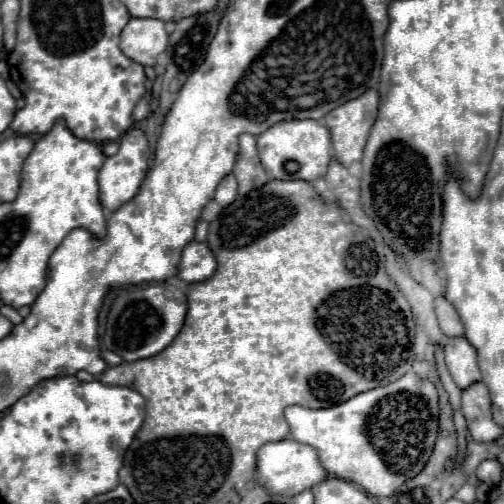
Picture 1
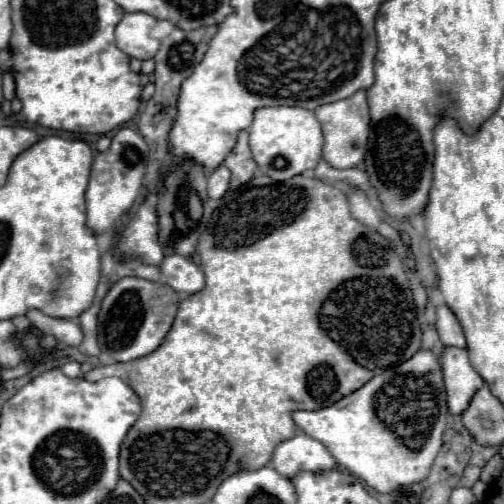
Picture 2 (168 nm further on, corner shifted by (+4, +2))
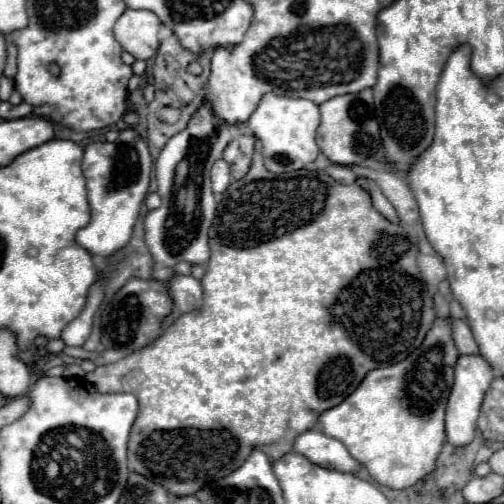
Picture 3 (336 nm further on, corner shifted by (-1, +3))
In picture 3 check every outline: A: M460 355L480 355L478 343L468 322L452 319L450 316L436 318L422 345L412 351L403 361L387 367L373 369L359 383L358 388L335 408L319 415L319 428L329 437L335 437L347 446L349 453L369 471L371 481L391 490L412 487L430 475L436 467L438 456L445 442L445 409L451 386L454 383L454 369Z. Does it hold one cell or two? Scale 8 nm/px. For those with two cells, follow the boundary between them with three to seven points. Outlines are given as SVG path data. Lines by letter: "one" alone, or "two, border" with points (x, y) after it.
A: two, border (452, 319), (451, 337), (455, 348), (460, 354)

